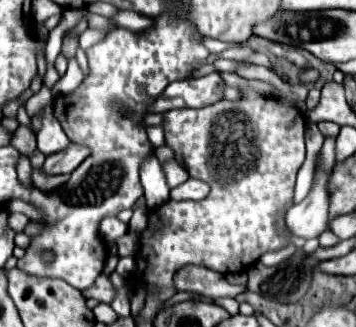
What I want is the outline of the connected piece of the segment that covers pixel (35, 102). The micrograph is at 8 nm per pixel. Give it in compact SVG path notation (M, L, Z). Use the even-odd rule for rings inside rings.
M41 89L39 93L35 93L35 95L25 103L27 115L33 117L33 115L37 113L37 109L43 107L43 105L47 105L47 103L51 103L51 91L49 91L49 89Z

